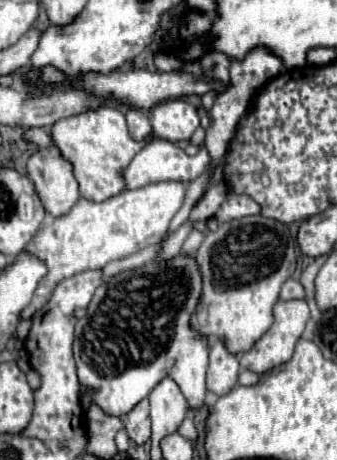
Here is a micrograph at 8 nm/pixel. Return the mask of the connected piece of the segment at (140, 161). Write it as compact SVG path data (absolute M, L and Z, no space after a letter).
M153 139L147 147L143 147L143 151L139 151L139 155L135 155L135 159L131 161L131 165L125 171L125 179L127 179L127 189L137 189L149 183L161 183L161 181L193 181L197 179L205 165L209 163L209 153L205 147L201 147L201 151L197 155L187 155L181 147L177 147L171 141L163 141L163 139Z

